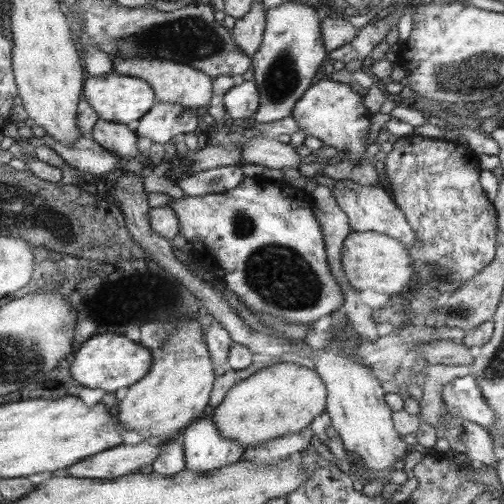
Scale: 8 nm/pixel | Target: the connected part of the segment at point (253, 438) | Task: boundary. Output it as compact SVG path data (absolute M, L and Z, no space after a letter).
M277 360L273 362L272 366L265 366L234 385L226 393L224 400L211 410L210 417L215 420L216 427L220 428L220 435L224 436L224 439L240 443L247 450L249 447L274 441L284 435L300 433L316 416L320 416L324 412L324 408L327 408L326 385L318 371L301 367L294 361L279 363Z

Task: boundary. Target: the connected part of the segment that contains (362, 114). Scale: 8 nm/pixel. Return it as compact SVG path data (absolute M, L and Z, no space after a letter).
M321 78L296 104L291 117L298 123L305 136L314 136L326 146L334 146L343 153L344 160L352 160L352 165L361 163L369 140L370 112L362 104L362 96L356 94L349 84Z

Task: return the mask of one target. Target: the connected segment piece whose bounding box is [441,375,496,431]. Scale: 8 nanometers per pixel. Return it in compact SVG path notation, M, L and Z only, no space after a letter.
M472 375L445 384L441 397L446 403L449 416L464 418L487 431L496 423L495 412L489 407L486 395Z

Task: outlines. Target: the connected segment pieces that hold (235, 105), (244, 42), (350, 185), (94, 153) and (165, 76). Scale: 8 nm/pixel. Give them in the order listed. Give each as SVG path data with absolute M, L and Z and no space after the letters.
M254 80L235 85L223 99L231 119L250 119L250 116L255 116L261 101L262 95Z
M262 2L254 3L247 17L236 19L232 35L244 54L254 56L260 48L264 28L266 28L266 7Z
M342 179L336 181L331 191L331 195L337 200L337 205L347 214L349 228L352 231L384 234L398 239L407 246L412 246L416 239L416 230L407 221L403 209L392 200L381 184L363 185L352 179Z
M48 134L42 137L33 136L30 140L31 144L37 148L49 146L52 150L56 150L56 154L71 167L93 175L102 175L116 169L118 161L123 159L118 154L112 154L112 151L106 147L100 146L94 138L82 136L75 145L70 146L58 142Z
M115 56L113 72L124 75L132 75L151 84L160 103L181 104L185 108L205 111L214 97L214 79L204 71L184 63L164 60L160 58L120 58Z

